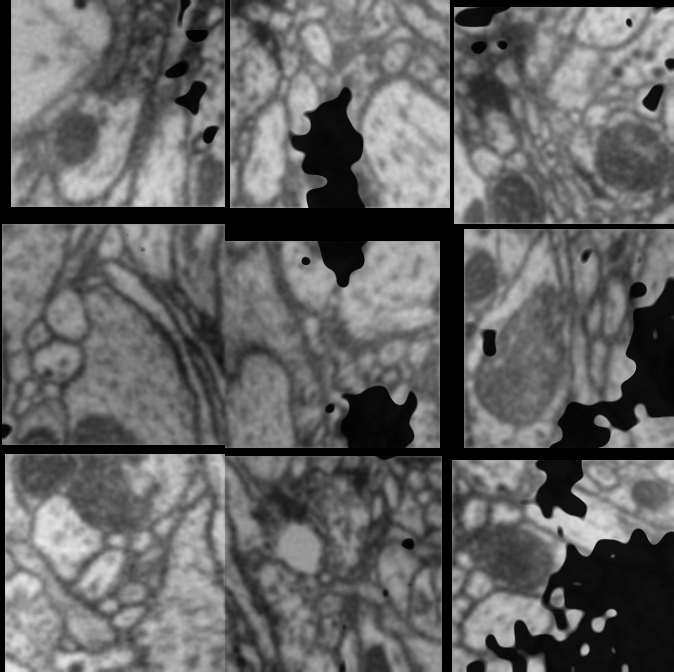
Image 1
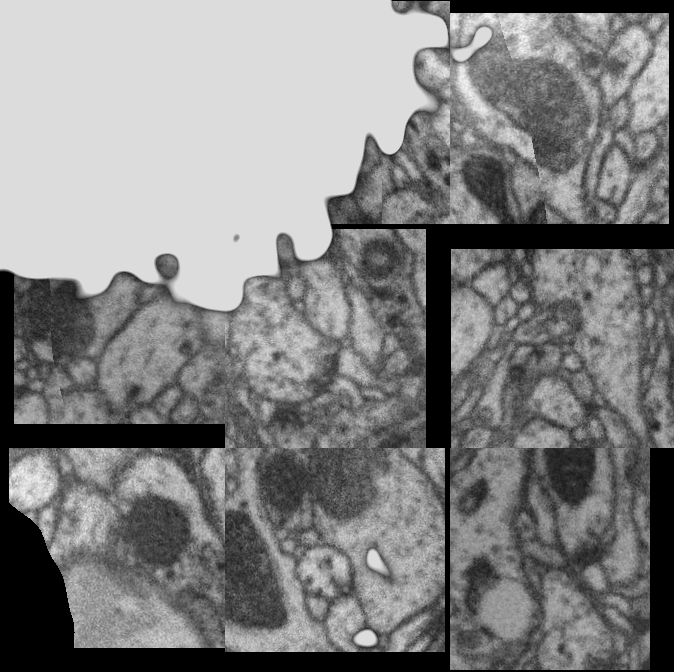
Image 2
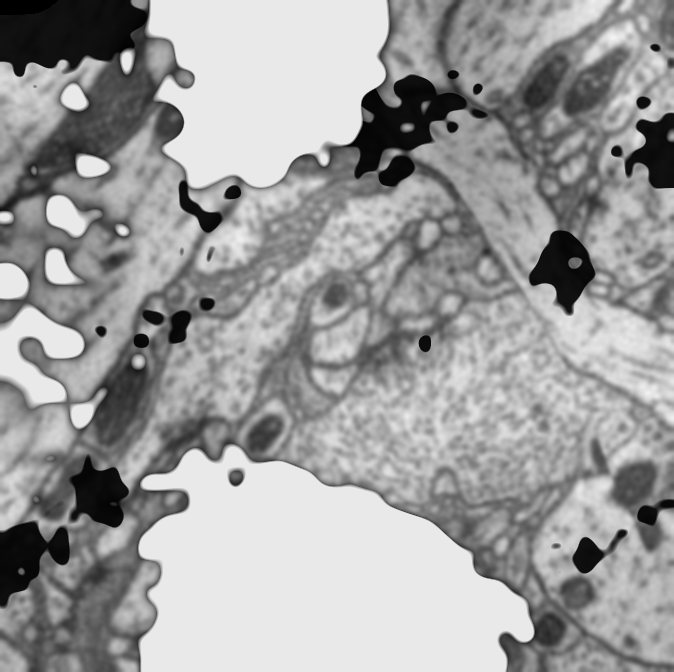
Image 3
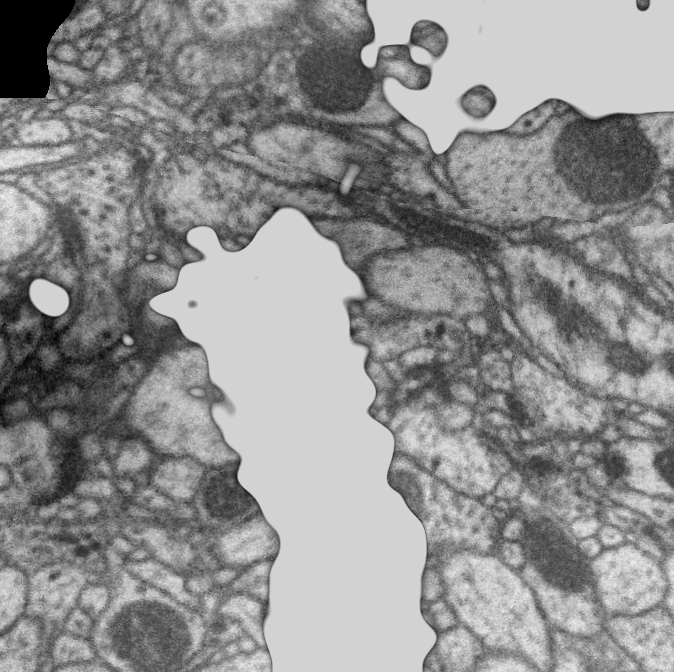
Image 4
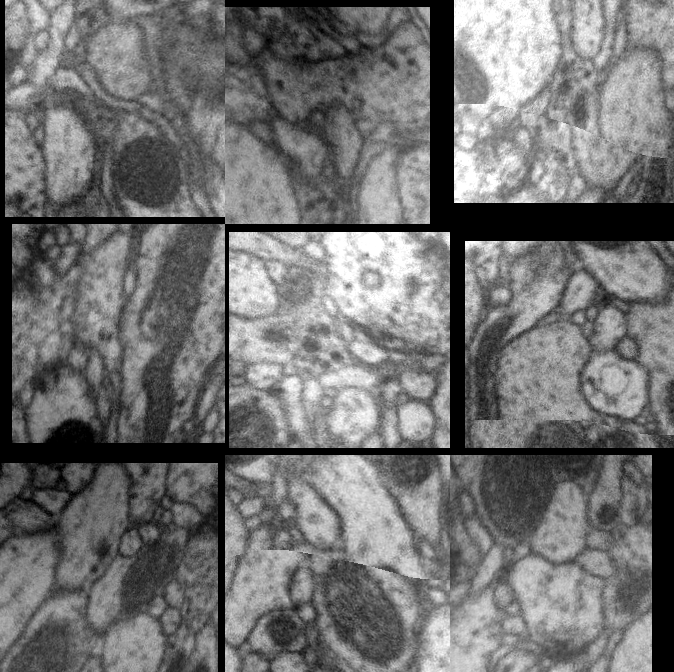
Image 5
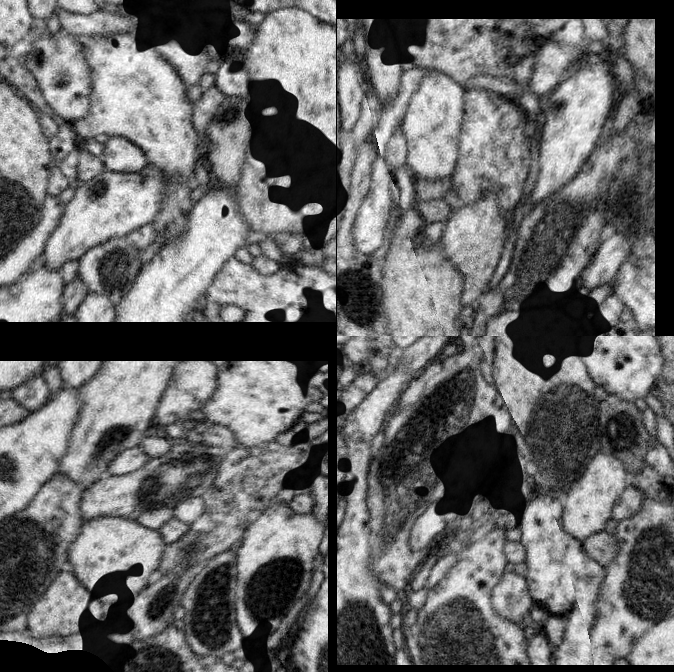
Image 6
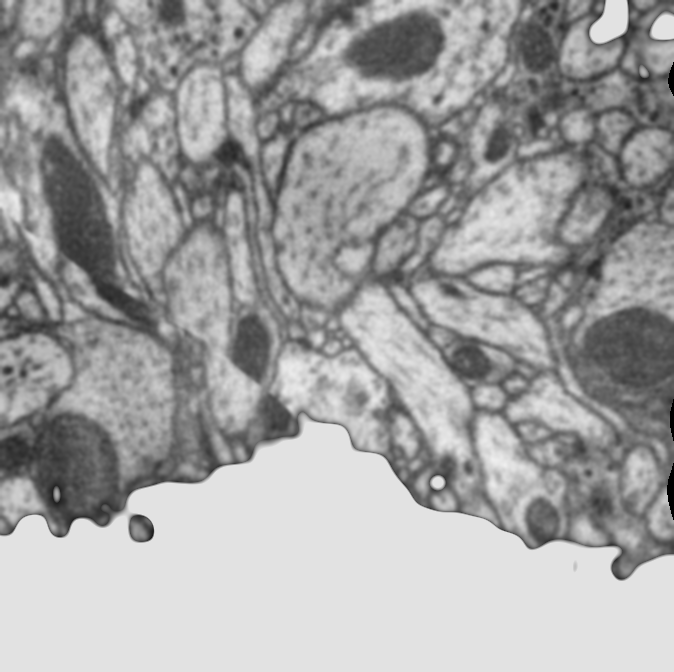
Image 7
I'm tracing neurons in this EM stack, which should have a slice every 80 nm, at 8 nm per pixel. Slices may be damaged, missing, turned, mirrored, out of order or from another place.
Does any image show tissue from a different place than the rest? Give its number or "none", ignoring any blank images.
3

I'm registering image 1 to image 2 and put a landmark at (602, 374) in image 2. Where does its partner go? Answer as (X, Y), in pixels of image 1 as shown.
(169, 591)

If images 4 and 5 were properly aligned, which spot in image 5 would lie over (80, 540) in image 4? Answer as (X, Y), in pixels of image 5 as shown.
(328, 355)

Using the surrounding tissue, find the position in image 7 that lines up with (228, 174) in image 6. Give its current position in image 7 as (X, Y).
(381, 279)

